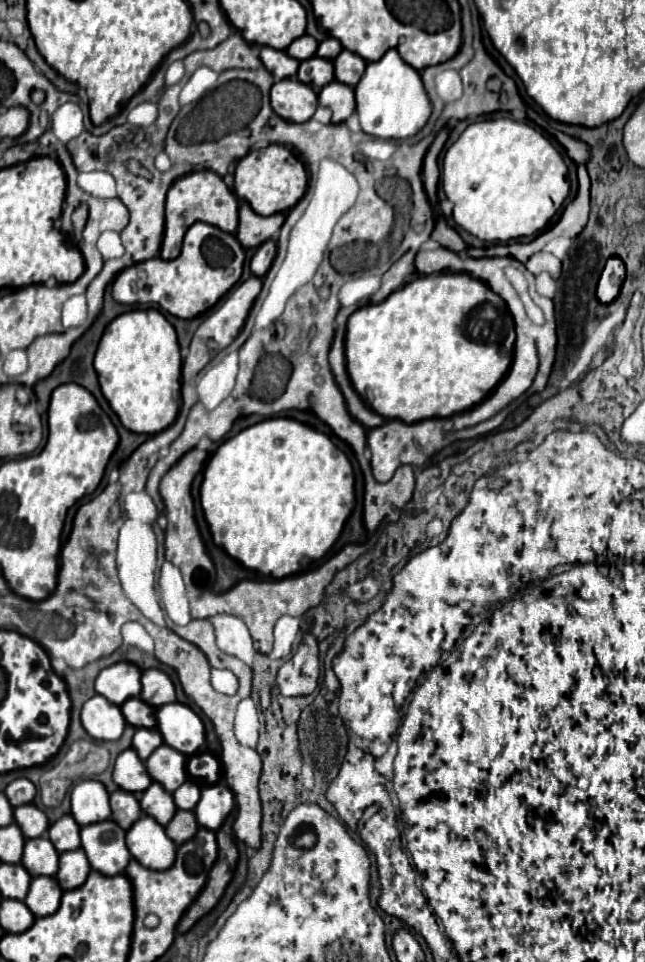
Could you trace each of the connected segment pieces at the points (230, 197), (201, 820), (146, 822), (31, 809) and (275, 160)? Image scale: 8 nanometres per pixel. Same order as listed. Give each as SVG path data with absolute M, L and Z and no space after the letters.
M197 171L189 173L181 179L177 179L169 193L167 193L167 207L165 207L165 233L163 233L163 245L161 245L161 259L175 259L181 251L181 241L185 231L197 223L209 223L225 233L235 233L237 229L237 197L233 191L223 183L223 179L213 171Z
M215 783L203 789L203 797L199 799L199 805L195 807L193 813L201 827L217 831L225 821L225 817L229 815L229 811L233 809L233 805L235 799L231 789L223 783Z
M143 815L127 831L127 849L147 869L169 869L175 861L177 845L165 835L163 825Z
M31 803L15 807L15 823L19 825L19 829L23 831L23 835L27 839L43 835L49 827L45 813L41 809L37 809L35 805L31 805Z
M269 145L261 151L249 151L235 169L235 195L247 201L255 213L267 217L291 209L307 189L305 165L283 145Z

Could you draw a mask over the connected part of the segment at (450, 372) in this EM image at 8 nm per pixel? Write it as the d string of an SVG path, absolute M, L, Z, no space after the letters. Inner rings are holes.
M439 273L417 277L393 291L377 305L357 309L347 321L347 373L363 401L385 419L417 423L421 419L451 417L481 403L505 377L515 343L515 325L505 301L483 281L467 273Z

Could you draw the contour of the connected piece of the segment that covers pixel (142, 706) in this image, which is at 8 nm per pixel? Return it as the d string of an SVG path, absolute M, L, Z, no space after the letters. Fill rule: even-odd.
M133 697L133 699L127 699L123 705L123 717L127 717L127 723L133 725L133 727L145 727L145 729L153 729L157 725L155 721L155 709L147 703L143 703L141 699Z

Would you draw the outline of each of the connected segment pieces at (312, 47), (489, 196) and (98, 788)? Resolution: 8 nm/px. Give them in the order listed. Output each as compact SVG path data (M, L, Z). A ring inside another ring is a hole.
M303 35L299 39L295 39L289 47L287 47L287 55L303 61L307 57L313 57L317 51L317 41L311 35Z
M511 119L479 121L469 125L447 149L443 159L443 191L453 203L453 221L481 241L511 241L539 233L569 195L567 167L547 137L525 123Z
M81 781L71 791L71 815L79 827L109 819L109 793L99 781Z

